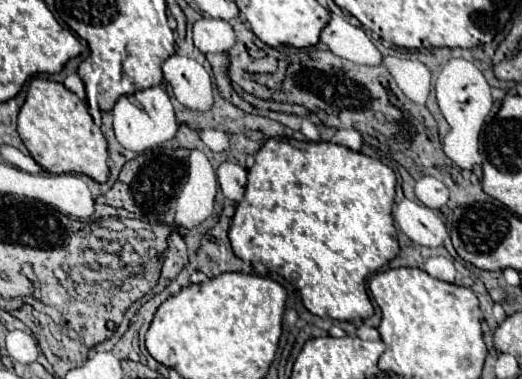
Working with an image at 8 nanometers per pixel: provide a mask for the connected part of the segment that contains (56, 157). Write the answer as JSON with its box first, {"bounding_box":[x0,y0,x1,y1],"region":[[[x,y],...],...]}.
{"bounding_box":[19,79,109,183],"region":[[[31,79],[27,99],[19,111],[19,137],[31,157],[49,173],[83,173],[99,183],[109,179],[107,141],[87,111],[85,101],[67,91],[61,83]]]}

